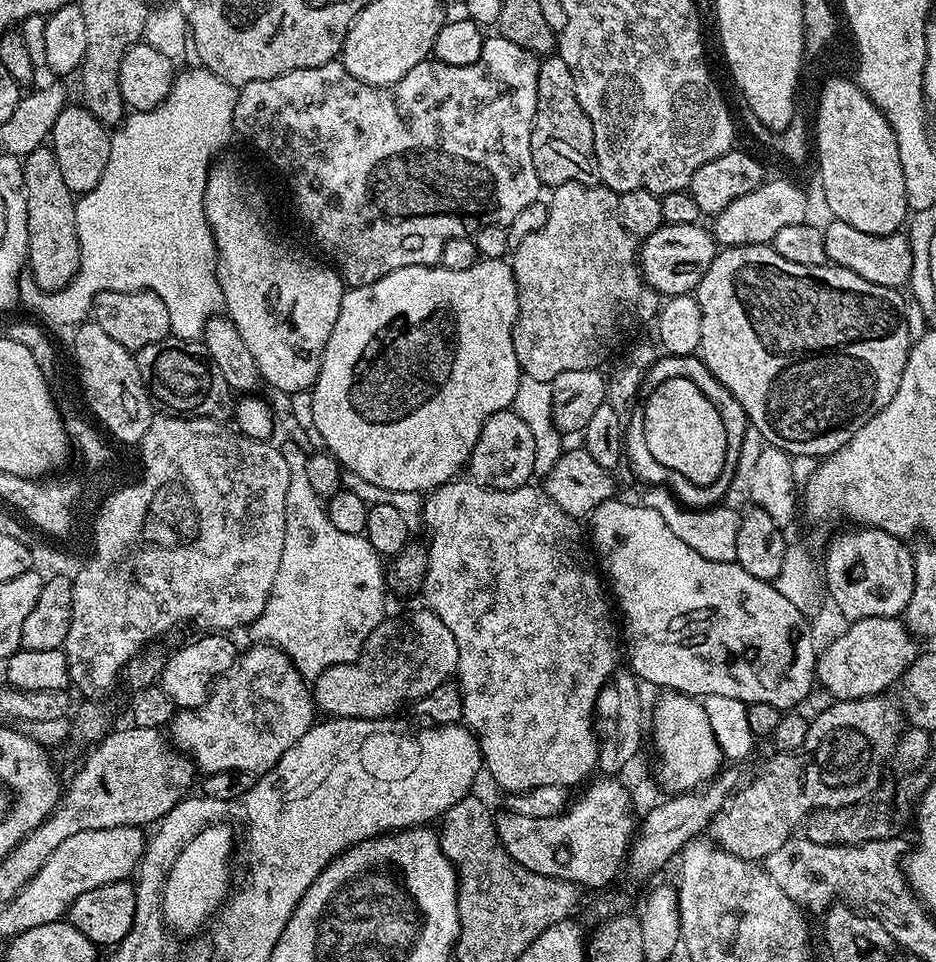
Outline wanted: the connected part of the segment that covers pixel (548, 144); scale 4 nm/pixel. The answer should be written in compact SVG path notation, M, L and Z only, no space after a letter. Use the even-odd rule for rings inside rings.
M558 54L540 60L538 106L530 134L530 154L541 185L597 183L594 130L590 126L590 118L586 118L586 110L582 110L578 102L578 94L574 90L574 74L570 74L570 66L566 66Z

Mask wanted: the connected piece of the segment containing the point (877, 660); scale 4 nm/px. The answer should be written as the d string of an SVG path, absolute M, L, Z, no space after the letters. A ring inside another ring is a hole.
M875 616L851 621L845 632L840 632L828 645L819 649L816 657L816 680L832 695L833 701L861 700L867 696L887 693L887 688L897 683L900 676L915 662L918 655L917 637L904 626L903 619L895 616Z

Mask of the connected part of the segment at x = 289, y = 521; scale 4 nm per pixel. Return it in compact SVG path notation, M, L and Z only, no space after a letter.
M294 441L279 445L282 458L290 470L290 486L286 489L286 538L282 542L282 562L274 574L274 586L262 614L250 625L252 640L258 644L272 644L290 657L291 662L305 679L314 680L332 665L350 664L360 657L366 638L386 618L386 568L382 558L363 536L342 534L330 522L325 501L310 486L306 475L307 451L303 452Z

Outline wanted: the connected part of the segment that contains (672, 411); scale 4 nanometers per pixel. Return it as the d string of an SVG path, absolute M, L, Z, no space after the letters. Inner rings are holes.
M672 377L647 393L652 400L652 404L648 404L648 444L652 444L652 452L656 452L664 464L688 472L692 480L712 480L712 476L720 472L720 460L724 460L724 432L720 432L716 412L712 412L708 400L696 392L697 388L685 377Z

